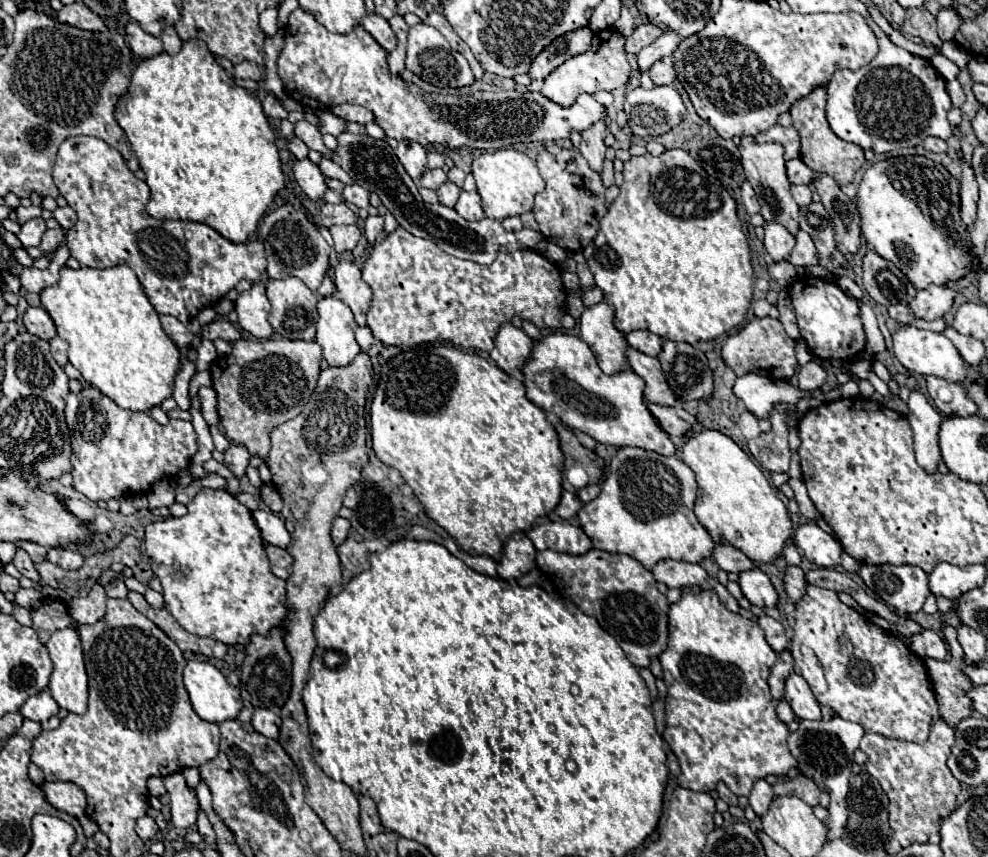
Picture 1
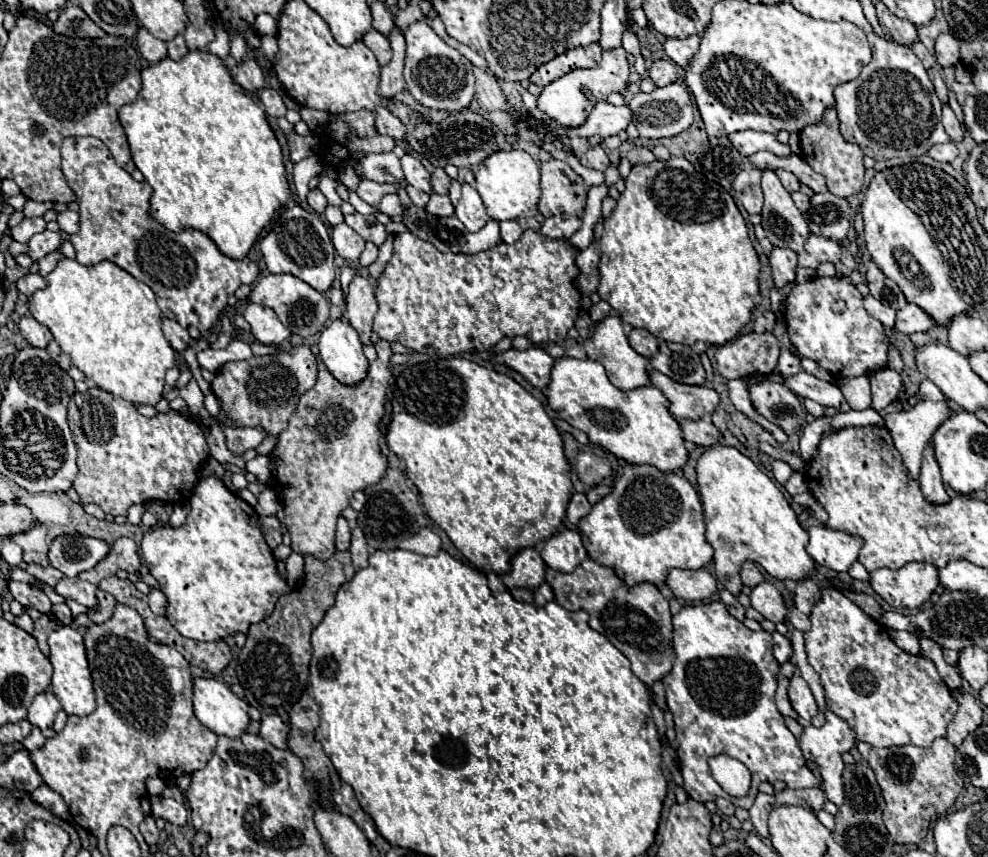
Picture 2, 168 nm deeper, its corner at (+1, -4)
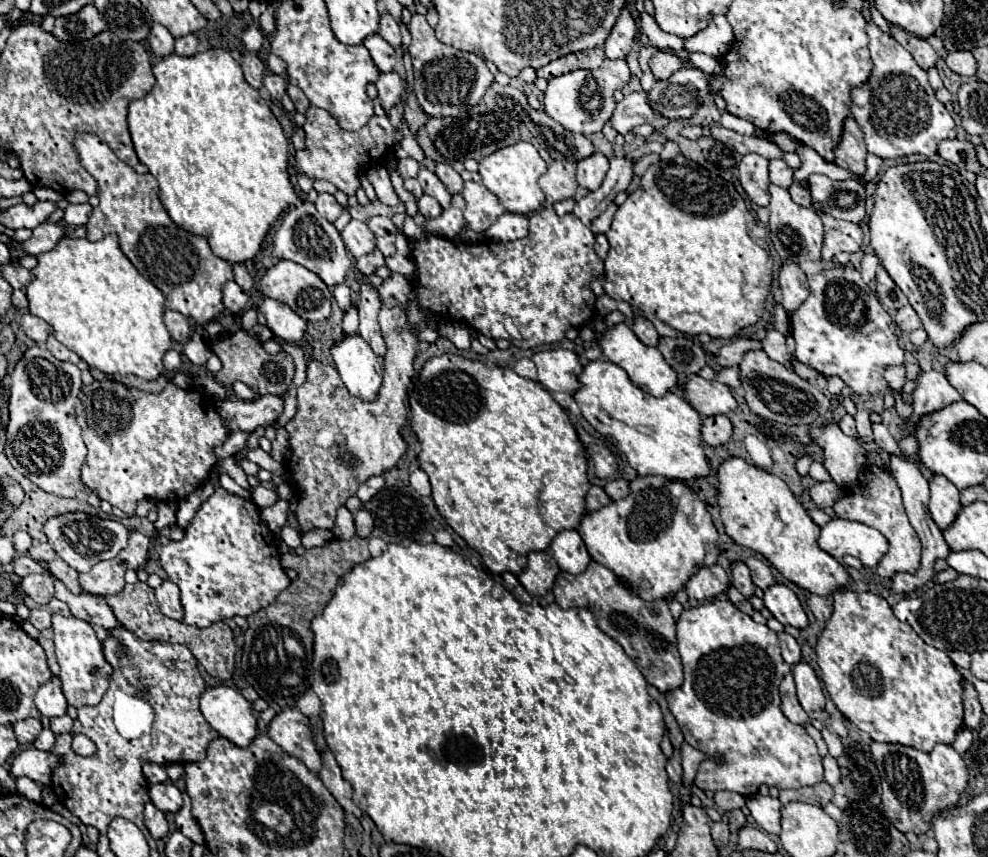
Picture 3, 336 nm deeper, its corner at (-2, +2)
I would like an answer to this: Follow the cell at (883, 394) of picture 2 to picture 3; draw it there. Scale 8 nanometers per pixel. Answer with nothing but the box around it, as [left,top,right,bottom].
[885,365,905,389]

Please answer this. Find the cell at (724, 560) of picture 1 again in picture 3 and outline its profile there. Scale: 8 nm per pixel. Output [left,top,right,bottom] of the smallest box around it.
[745,557,775,589]

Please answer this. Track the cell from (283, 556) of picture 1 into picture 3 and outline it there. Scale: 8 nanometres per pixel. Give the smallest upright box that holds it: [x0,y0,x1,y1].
[261,499,289,533]

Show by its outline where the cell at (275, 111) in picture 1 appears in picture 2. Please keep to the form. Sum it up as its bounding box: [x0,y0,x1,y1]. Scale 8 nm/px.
[260,89,286,117]

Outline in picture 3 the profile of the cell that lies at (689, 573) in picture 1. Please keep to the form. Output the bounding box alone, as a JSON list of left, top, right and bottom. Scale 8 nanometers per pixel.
[685,565,729,601]

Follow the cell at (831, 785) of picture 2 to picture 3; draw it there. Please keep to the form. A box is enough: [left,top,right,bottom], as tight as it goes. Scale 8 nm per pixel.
[823,755,839,785]

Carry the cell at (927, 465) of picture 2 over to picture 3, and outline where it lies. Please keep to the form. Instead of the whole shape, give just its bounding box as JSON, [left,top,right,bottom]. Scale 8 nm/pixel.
[929,475,961,531]

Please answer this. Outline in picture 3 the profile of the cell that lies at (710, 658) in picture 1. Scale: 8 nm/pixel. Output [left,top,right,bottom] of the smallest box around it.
[667,599,823,797]

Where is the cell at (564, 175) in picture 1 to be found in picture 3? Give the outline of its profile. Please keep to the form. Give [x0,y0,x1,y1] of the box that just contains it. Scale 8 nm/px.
[539,159,575,203]

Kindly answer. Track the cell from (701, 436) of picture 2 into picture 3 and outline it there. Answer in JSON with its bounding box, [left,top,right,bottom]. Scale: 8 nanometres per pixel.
[703,415,733,447]

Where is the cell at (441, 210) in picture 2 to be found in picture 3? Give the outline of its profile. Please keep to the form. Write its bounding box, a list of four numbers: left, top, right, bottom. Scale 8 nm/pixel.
[417,195,441,219]

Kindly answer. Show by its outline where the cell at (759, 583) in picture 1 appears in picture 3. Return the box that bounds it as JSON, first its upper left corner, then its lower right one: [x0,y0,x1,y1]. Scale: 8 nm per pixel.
[763,585,809,629]

